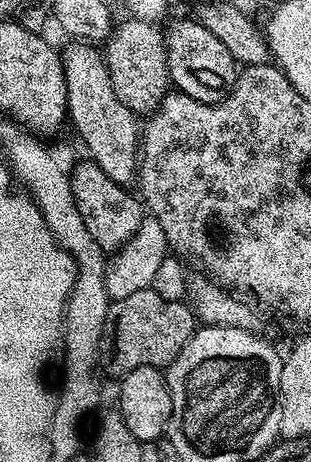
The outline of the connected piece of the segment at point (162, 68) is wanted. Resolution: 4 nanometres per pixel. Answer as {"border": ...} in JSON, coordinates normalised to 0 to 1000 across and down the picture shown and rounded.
{"border":[[[402,39],[379,50],[360,76],[331,95],[338,143],[350,154],[367,199],[431,247],[476,247],[547,197],[550,175],[537,152],[531,76],[502,50],[437,39]]]}

